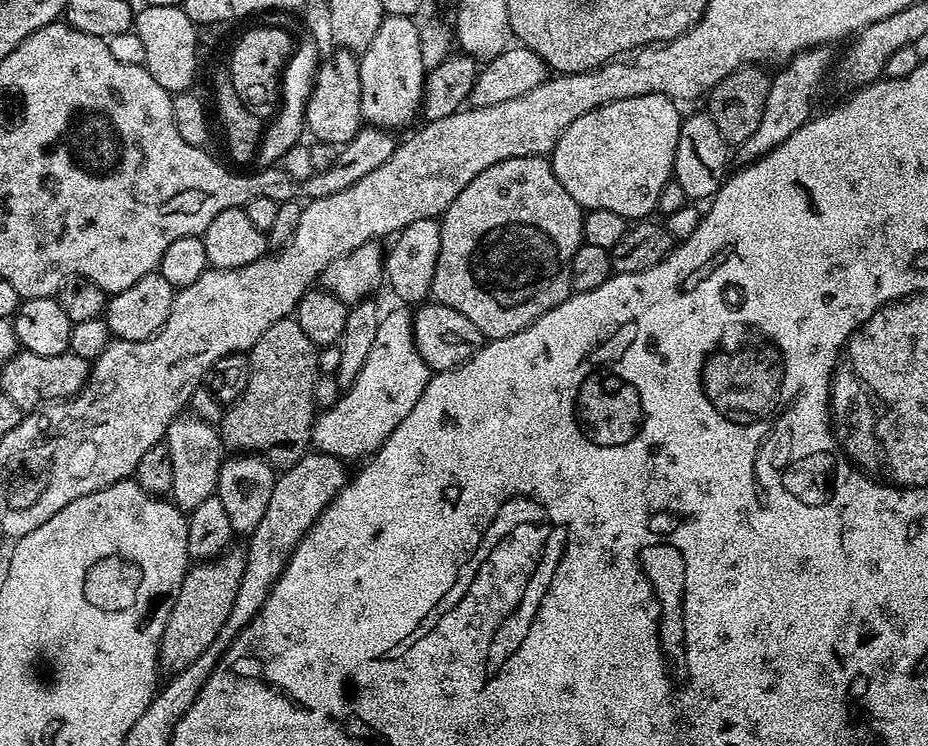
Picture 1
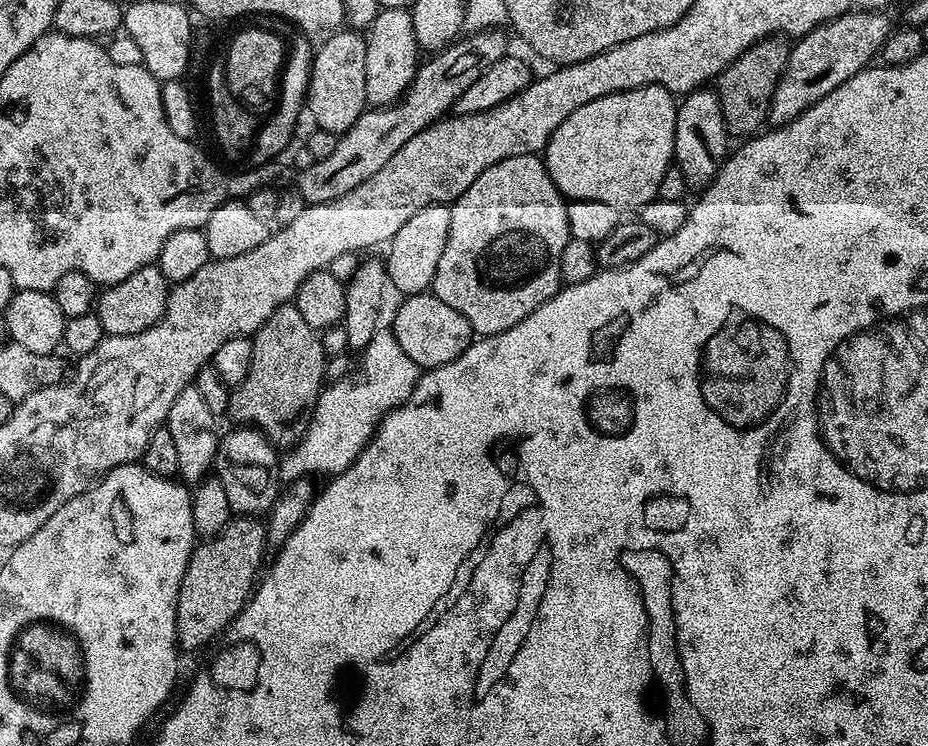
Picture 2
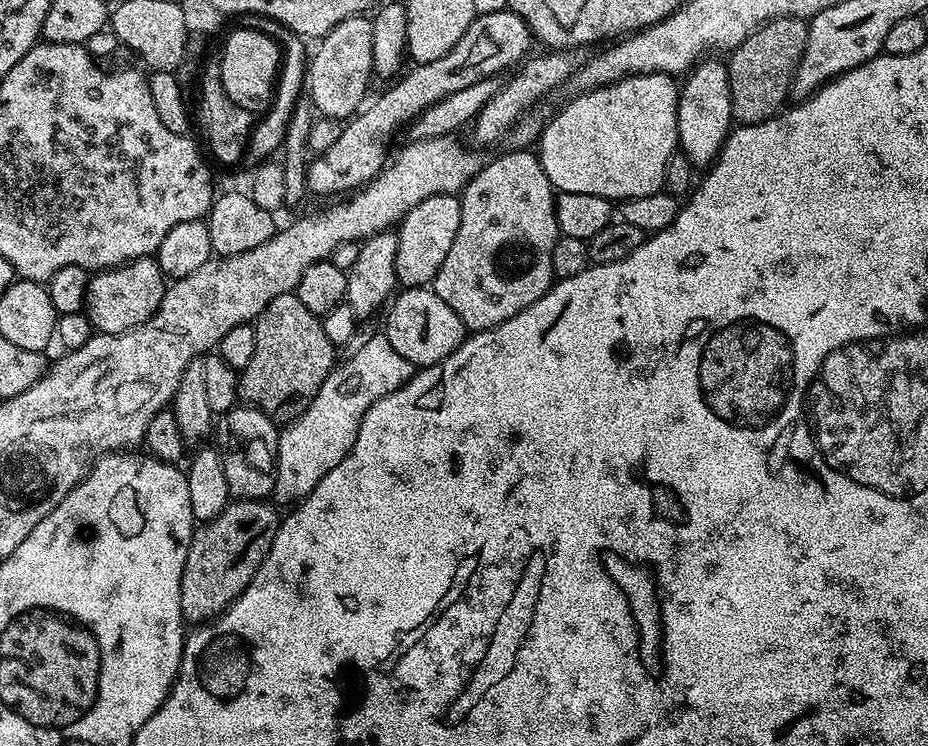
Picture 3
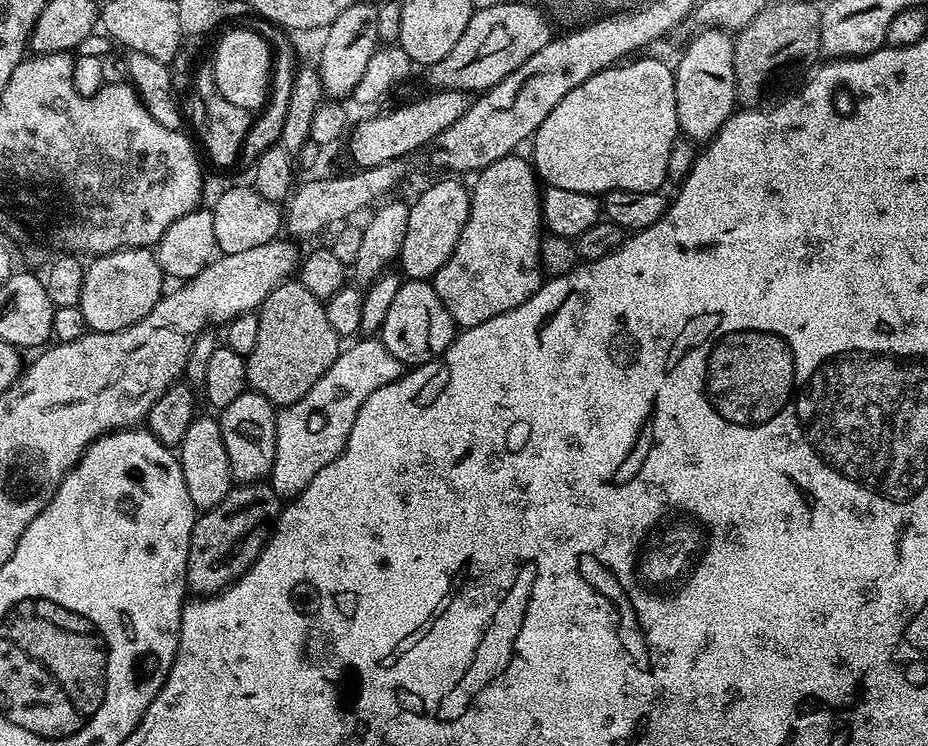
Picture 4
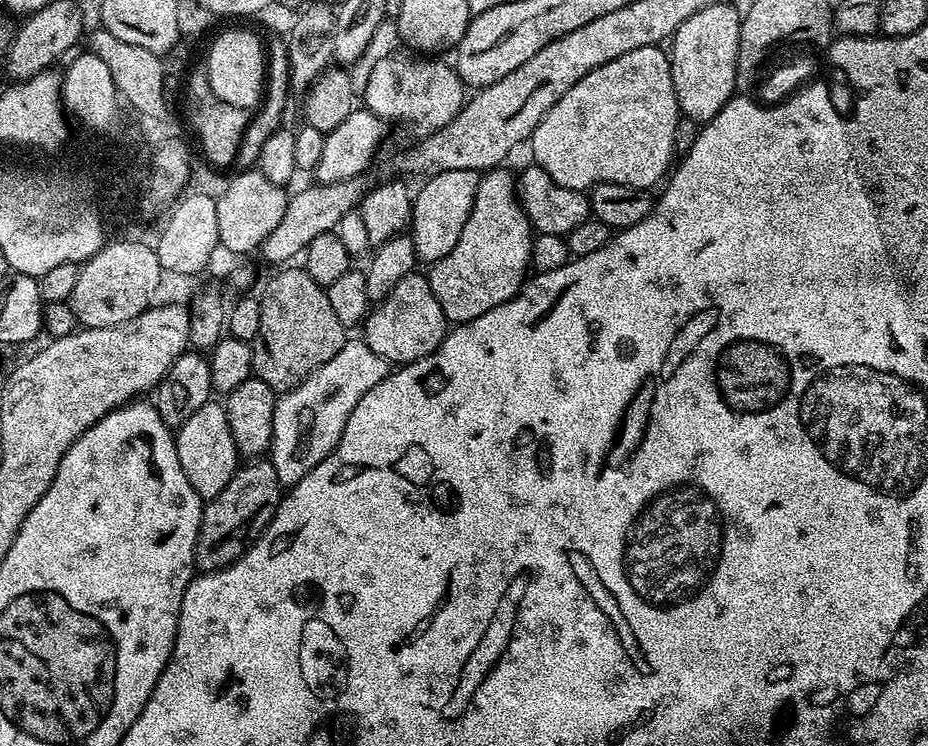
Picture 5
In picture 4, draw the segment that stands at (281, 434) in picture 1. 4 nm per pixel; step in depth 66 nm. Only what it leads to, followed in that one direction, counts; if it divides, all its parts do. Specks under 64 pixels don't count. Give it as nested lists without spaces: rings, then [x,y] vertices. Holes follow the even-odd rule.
[[[289,278],[273,288],[258,309],[258,339],[254,341],[254,350],[246,358],[248,387],[251,391],[265,396],[273,406],[293,404],[308,393],[310,386],[314,386],[314,382],[318,382],[318,378],[322,378],[322,374],[330,370],[330,366],[334,366],[341,351],[342,338],[326,319],[324,301],[310,294],[310,290],[306,290],[306,286],[302,286],[299,279]]]

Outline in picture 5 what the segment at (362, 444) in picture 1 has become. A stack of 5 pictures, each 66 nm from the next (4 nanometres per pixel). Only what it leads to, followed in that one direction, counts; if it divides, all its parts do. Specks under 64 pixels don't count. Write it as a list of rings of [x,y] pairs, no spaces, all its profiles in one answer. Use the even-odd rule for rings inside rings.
[[[348,338],[330,362],[318,366],[314,374],[277,399],[272,419],[270,459],[281,485],[297,484],[314,470],[314,466],[318,466],[318,462],[331,454],[342,438],[342,430],[346,430],[346,418],[350,418],[354,406],[362,402],[362,394],[378,386],[389,371],[388,361],[374,354],[363,339]]]

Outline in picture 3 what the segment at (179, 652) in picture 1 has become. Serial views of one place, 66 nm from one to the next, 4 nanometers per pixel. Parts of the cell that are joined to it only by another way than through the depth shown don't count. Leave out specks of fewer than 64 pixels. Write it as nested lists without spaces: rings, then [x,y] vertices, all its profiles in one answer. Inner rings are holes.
[[[233,499],[222,510],[222,514],[218,514],[213,520],[203,521],[193,531],[186,566],[182,570],[182,614],[185,621],[211,622],[215,620],[229,604],[233,604],[240,597],[242,590],[246,590],[246,586],[250,586],[254,574],[258,574],[270,550],[272,539],[276,537],[276,531],[280,529],[281,513],[276,513],[277,509],[268,503],[267,499]]]

